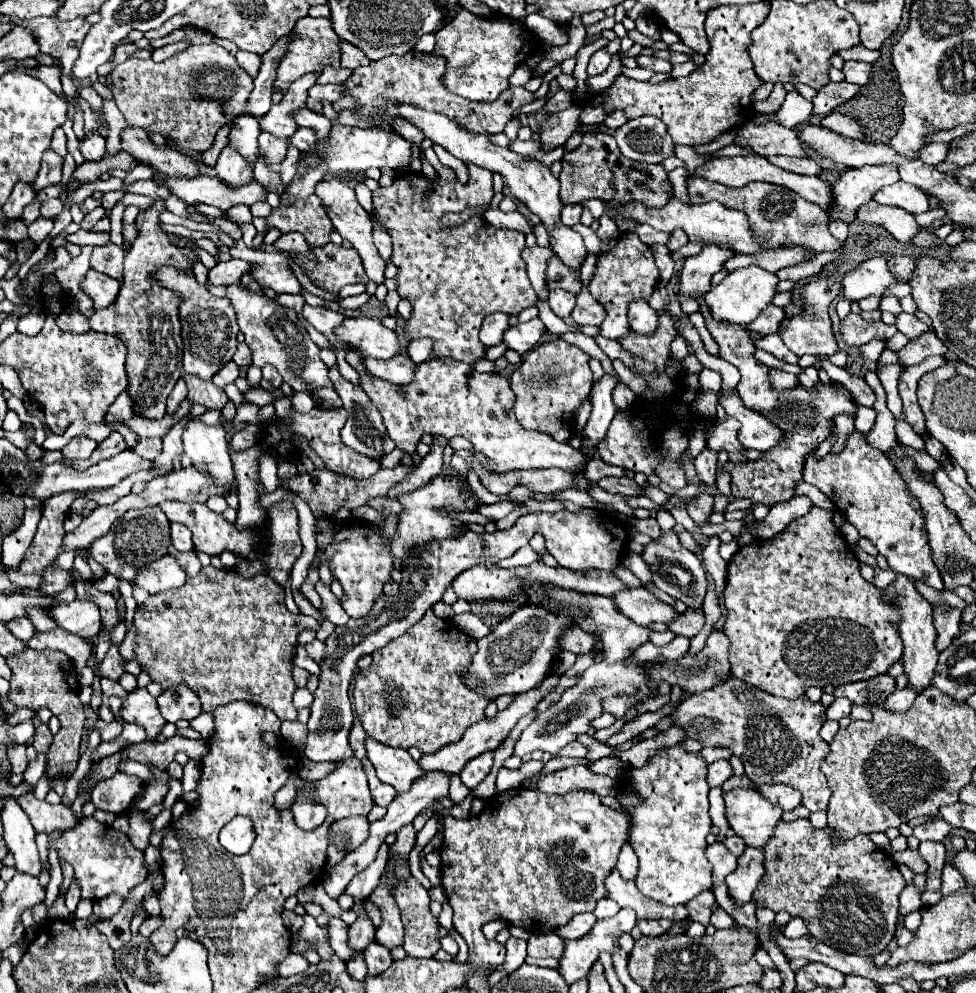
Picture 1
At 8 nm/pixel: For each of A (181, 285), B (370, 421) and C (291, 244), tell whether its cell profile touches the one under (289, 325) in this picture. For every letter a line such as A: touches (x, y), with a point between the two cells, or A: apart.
A: touches (234, 312)
B: touches (328, 376)
C: apart

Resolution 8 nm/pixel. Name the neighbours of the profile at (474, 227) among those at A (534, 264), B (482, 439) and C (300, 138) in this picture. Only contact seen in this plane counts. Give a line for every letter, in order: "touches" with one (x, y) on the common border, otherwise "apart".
A: touches (527, 273)
B: touches (453, 359)
C: apart

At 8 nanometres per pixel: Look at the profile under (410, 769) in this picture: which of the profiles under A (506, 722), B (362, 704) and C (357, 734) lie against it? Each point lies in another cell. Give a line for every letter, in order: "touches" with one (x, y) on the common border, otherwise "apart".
A: touches (421, 766)
B: touches (386, 745)
C: touches (365, 747)

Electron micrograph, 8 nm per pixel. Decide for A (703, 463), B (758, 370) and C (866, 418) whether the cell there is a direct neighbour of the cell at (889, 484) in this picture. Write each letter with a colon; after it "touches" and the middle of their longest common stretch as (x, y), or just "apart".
A: apart
B: touches (804, 463)
C: touches (859, 431)

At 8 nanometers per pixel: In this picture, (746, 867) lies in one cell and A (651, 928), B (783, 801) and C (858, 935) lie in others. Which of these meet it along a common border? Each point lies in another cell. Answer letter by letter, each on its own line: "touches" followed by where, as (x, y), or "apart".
A: apart
B: apart
C: touches (763, 873)

